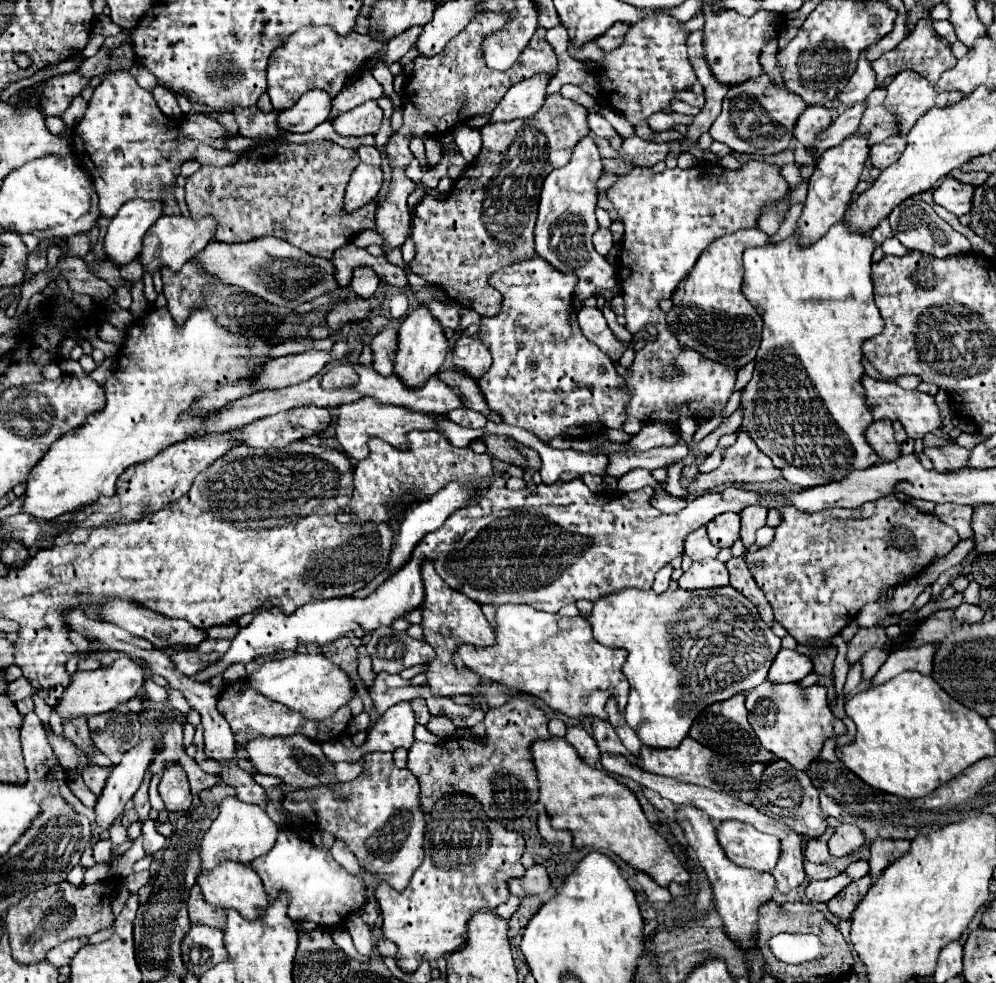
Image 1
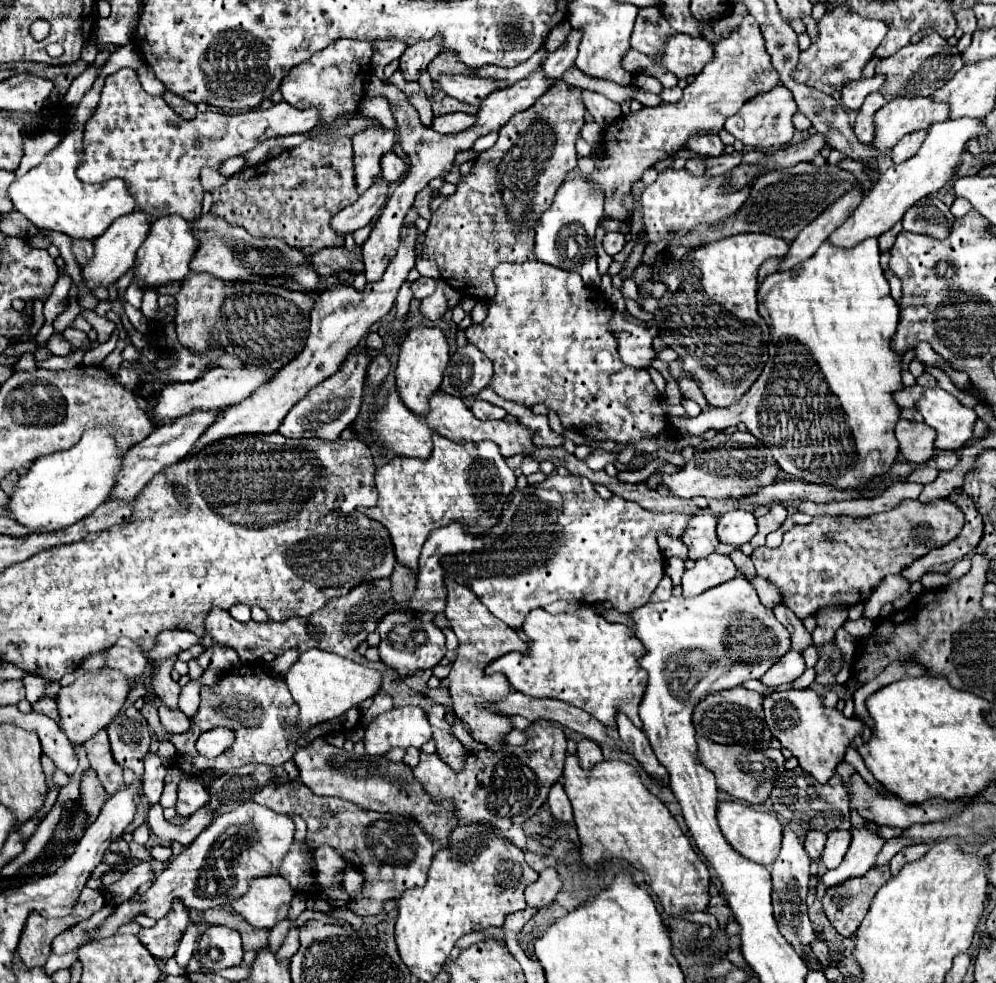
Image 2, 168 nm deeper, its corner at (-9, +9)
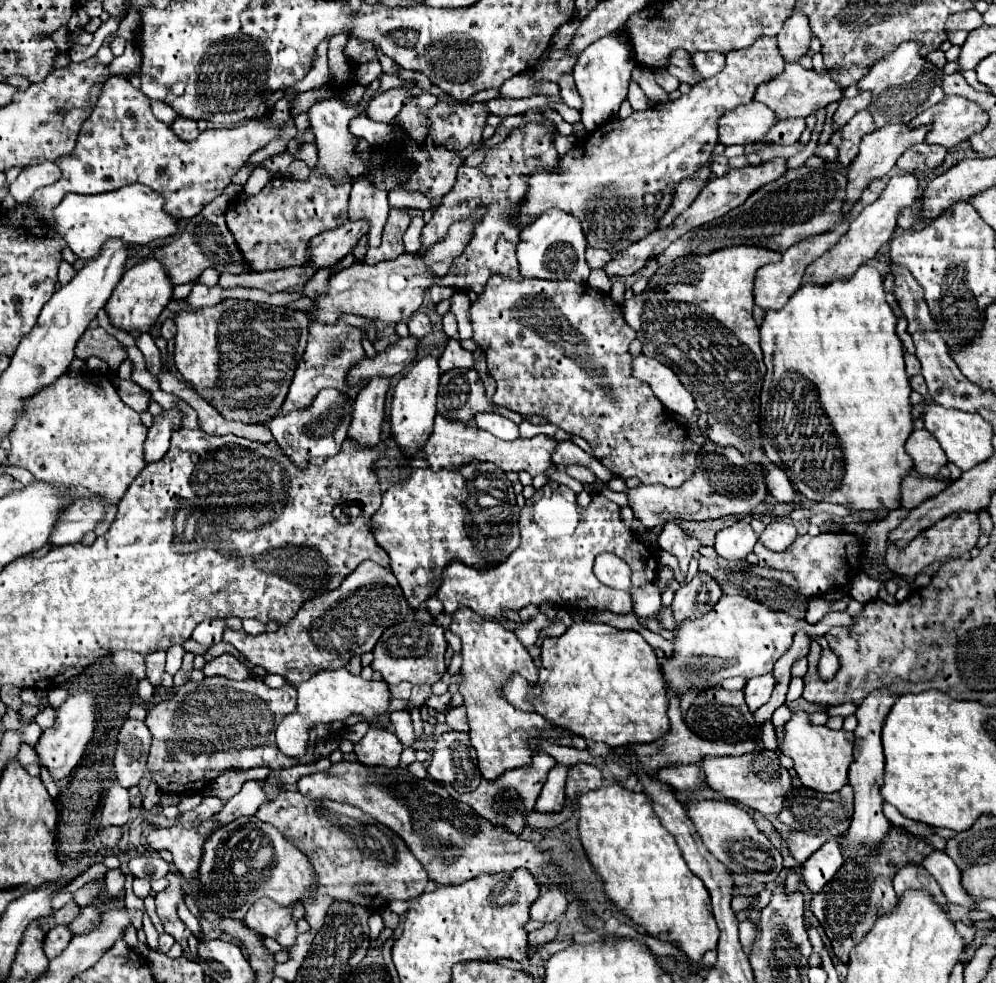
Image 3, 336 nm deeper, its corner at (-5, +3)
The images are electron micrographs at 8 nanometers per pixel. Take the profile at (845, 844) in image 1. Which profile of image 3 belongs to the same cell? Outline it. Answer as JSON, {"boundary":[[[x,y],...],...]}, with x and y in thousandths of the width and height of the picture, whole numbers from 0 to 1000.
{"boundary":[[[835,851],[835,856],[829,856],[807,880],[805,880],[805,894],[813,906],[823,906],[847,880],[845,864],[841,854]]]}

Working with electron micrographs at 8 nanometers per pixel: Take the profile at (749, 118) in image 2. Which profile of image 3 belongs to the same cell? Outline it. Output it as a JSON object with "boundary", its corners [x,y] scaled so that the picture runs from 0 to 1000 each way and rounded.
{"boundary":[[[753,103],[723,119],[721,143],[727,148],[757,148],[767,143],[769,135],[781,125],[781,117],[773,109]]]}

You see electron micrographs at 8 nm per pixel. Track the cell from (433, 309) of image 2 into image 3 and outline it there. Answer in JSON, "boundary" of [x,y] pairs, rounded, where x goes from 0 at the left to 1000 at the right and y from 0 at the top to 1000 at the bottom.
{"boundary":[[[420,316],[420,318],[416,318],[416,320],[414,320],[414,325],[412,325],[410,333],[412,333],[412,341],[414,341],[414,343],[424,345],[424,343],[428,343],[428,341],[432,339],[434,329],[432,329],[432,325],[430,325],[430,320],[428,320],[428,318]]]}

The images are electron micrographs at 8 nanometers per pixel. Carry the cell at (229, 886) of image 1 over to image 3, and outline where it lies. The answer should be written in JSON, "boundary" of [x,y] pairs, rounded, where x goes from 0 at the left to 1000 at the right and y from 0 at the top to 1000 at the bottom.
{"boundary":[[[261,913],[247,929],[245,941],[255,945],[263,953],[277,955],[285,965],[295,961],[297,955],[297,935],[305,933],[305,923],[297,917],[291,923],[271,917],[271,913]]]}

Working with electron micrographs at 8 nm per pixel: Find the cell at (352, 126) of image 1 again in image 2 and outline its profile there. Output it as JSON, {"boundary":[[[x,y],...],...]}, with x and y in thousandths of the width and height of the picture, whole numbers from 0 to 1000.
{"boundary":[[[369,129],[365,135],[353,139],[355,145],[355,176],[357,176],[357,190],[363,198],[371,192],[378,182],[384,180],[382,162],[394,154],[398,139],[394,133],[386,129]]]}

